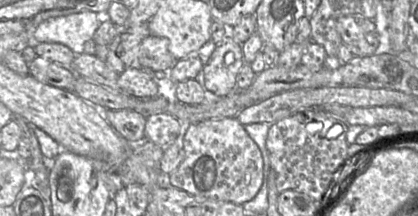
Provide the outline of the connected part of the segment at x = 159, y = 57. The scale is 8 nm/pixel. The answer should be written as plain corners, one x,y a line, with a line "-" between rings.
147,36
138,46
137,64
155,71
171,70
177,59
171,54
165,39

